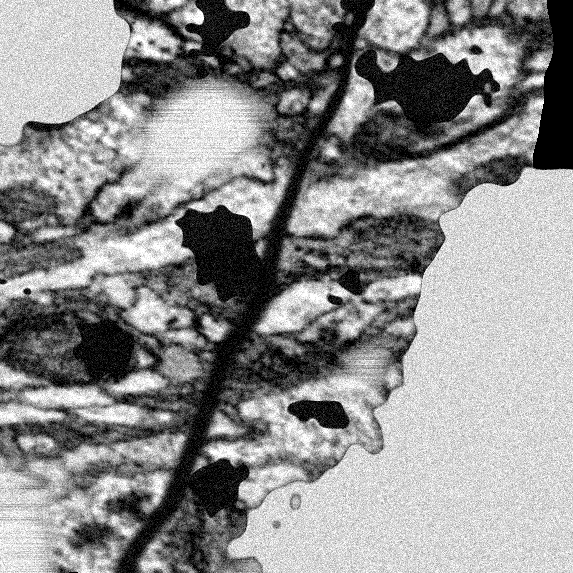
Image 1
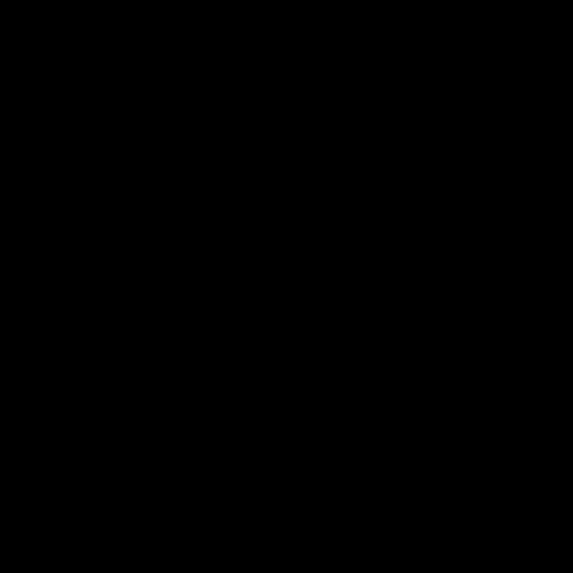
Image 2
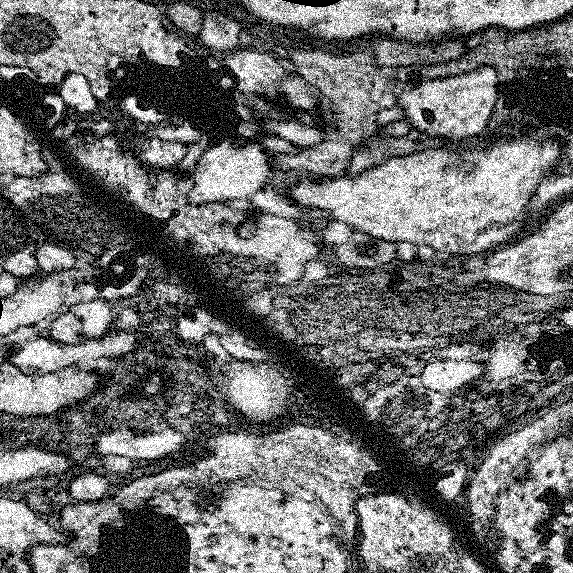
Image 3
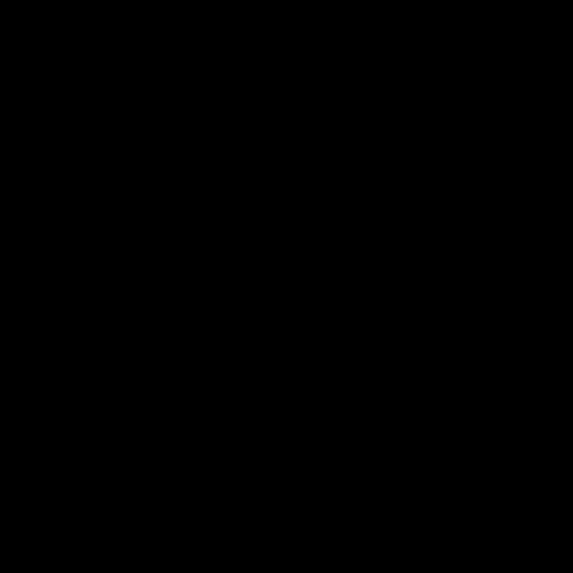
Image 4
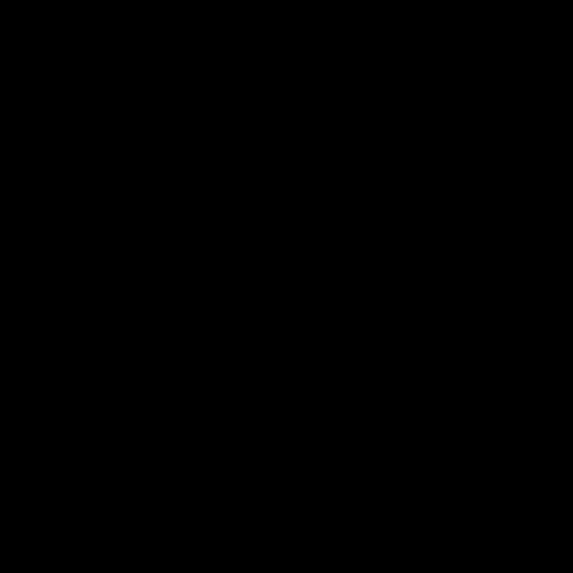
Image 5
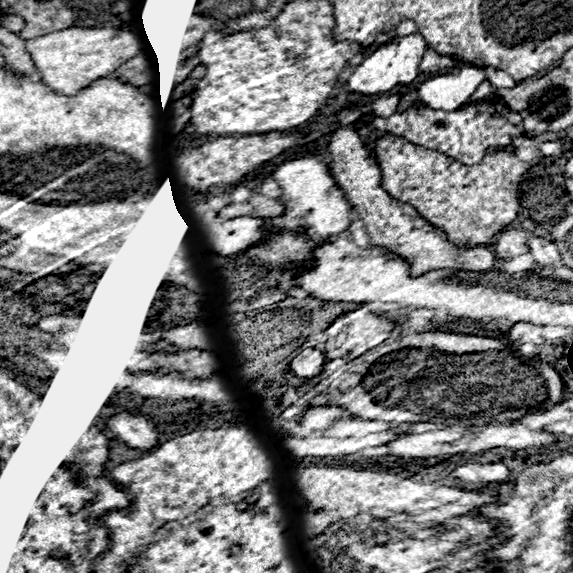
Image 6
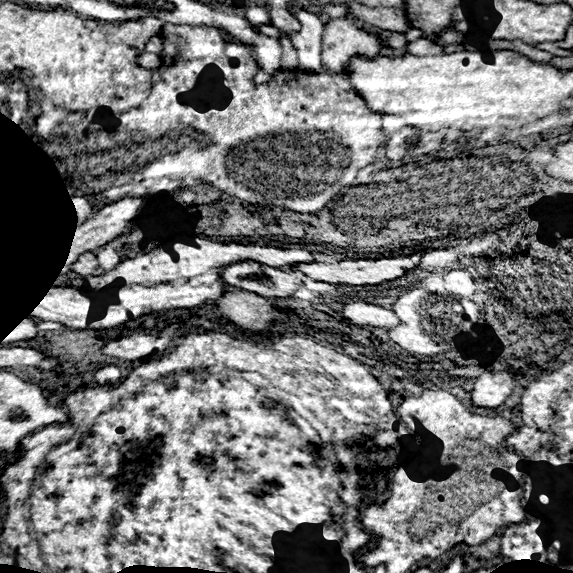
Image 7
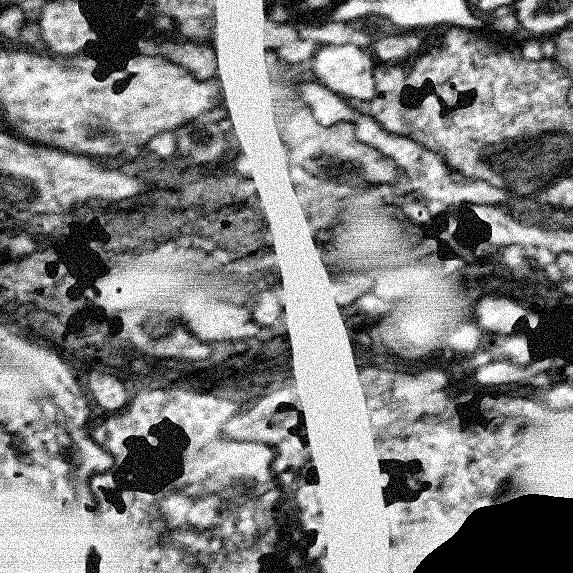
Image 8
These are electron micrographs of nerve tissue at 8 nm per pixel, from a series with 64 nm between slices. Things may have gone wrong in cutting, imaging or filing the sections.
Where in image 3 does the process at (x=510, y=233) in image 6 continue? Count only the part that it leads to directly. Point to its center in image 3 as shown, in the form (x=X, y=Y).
(x=52, y=256)

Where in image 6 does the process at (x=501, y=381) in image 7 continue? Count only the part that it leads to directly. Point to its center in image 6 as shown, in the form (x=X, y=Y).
(x=136, y=432)

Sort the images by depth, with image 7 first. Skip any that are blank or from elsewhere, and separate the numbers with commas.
7, 3, 8, 1, 6

